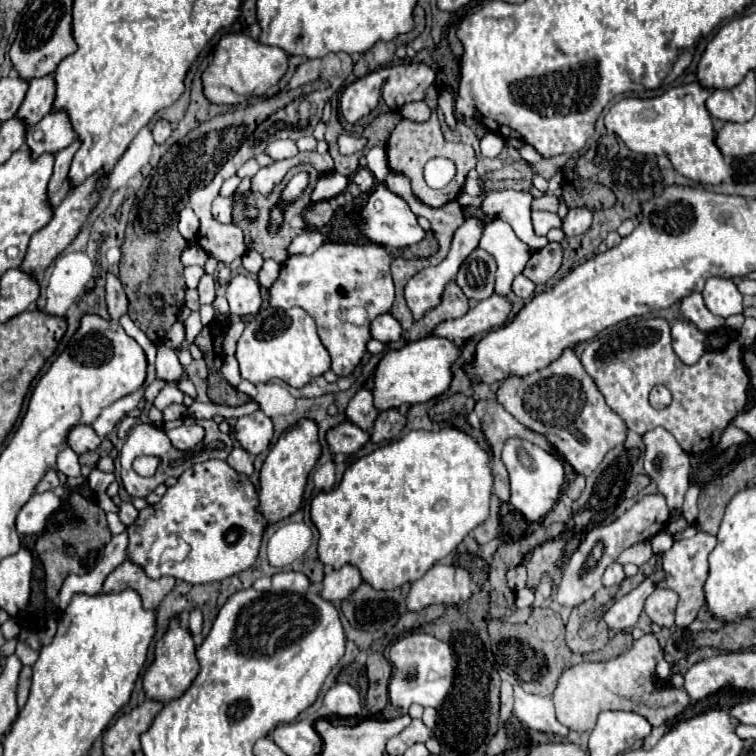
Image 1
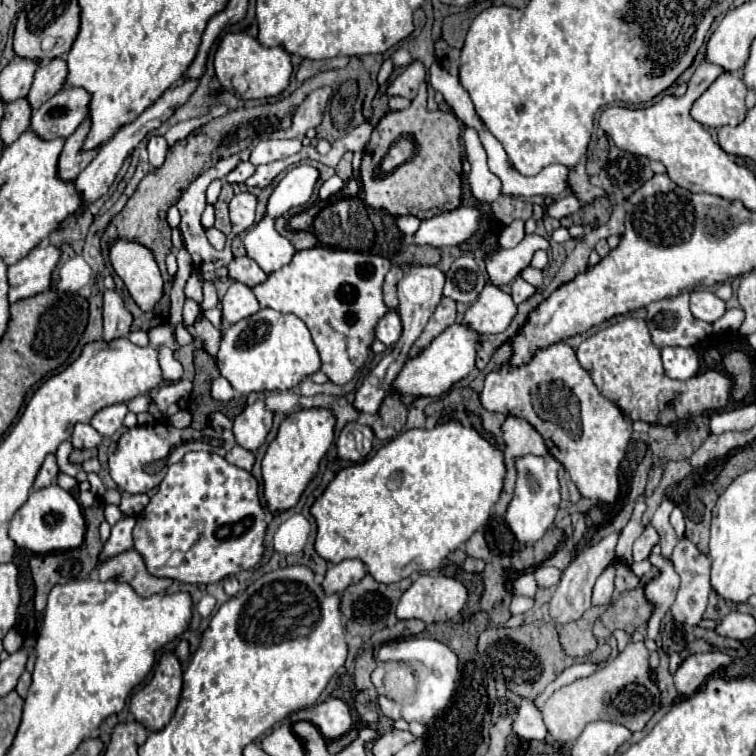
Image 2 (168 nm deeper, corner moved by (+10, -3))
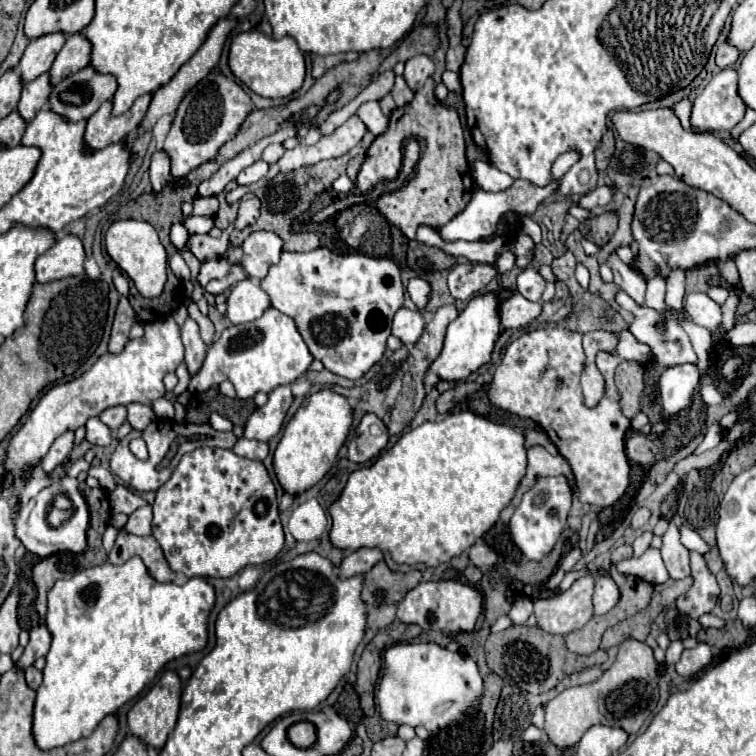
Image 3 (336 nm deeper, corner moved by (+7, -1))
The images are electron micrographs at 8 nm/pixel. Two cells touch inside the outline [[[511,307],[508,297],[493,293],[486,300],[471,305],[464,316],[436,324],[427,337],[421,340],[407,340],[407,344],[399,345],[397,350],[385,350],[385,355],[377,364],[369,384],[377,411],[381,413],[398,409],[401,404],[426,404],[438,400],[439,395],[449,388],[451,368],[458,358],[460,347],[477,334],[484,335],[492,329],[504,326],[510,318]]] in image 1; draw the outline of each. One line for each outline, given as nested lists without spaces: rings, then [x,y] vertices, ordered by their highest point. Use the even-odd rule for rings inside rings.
[[[493,293],[486,300],[471,305],[464,316],[436,324],[430,336],[445,338],[462,346],[466,340],[477,334],[484,335],[492,329],[504,326],[510,318],[511,307],[508,297]]]
[[[427,335],[421,340],[407,340],[404,346],[398,346],[397,350],[385,350],[381,362],[377,364],[369,387],[373,396],[373,403],[379,413],[389,409],[398,409],[401,404],[426,404],[435,402],[440,394],[447,391],[451,382],[451,368],[460,353],[460,345],[450,342],[445,338]]]

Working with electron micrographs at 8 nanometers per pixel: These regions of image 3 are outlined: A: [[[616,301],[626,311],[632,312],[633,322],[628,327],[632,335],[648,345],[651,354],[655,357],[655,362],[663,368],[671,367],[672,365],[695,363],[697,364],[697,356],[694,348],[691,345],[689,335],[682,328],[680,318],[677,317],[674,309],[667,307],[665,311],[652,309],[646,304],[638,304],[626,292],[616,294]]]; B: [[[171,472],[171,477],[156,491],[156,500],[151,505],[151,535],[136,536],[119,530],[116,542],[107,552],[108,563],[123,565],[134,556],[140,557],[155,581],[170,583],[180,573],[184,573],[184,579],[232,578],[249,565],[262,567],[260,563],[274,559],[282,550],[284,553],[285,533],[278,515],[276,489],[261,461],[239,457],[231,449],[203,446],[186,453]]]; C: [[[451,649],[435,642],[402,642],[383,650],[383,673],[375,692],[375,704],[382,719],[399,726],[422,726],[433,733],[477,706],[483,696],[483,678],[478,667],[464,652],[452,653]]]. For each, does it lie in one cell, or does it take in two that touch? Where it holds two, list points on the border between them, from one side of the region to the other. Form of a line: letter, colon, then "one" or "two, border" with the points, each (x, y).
A: one
B: two, border (150, 535), (157, 542), (165, 561), (176, 576)
C: one

